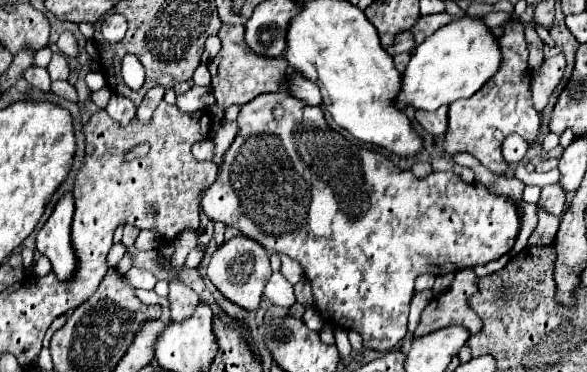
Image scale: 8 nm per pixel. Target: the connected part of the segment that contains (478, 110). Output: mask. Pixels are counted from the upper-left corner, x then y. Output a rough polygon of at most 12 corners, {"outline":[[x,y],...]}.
{"outline":[[507,23],[501,67],[449,105],[447,155],[505,175],[501,145],[535,141],[523,25]]}

